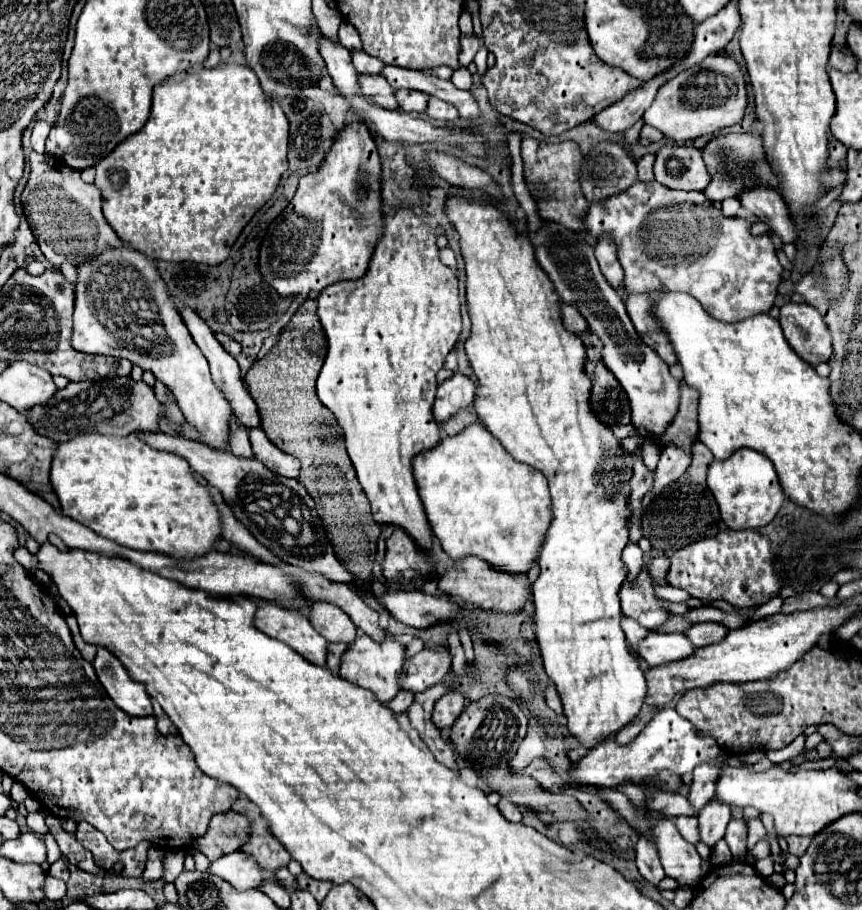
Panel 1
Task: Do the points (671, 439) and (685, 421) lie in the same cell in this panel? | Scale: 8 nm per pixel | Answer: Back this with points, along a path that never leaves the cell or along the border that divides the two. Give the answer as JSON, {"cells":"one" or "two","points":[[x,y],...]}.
{"cells":"one","points":[[676,430]]}

